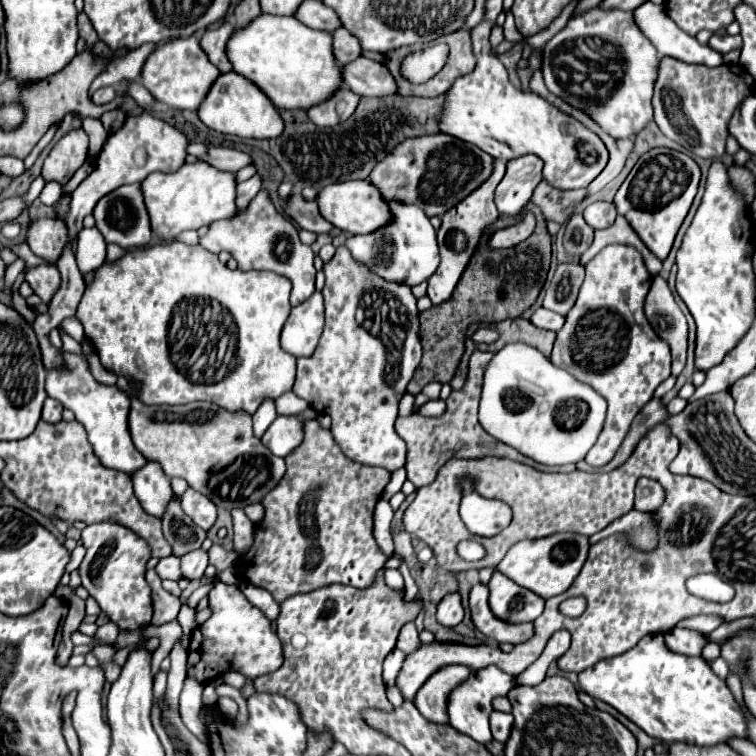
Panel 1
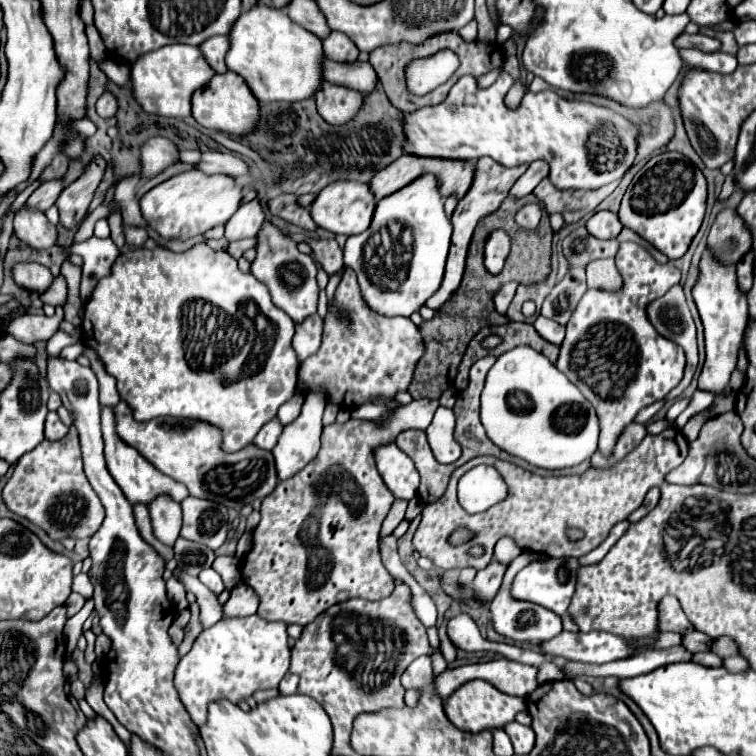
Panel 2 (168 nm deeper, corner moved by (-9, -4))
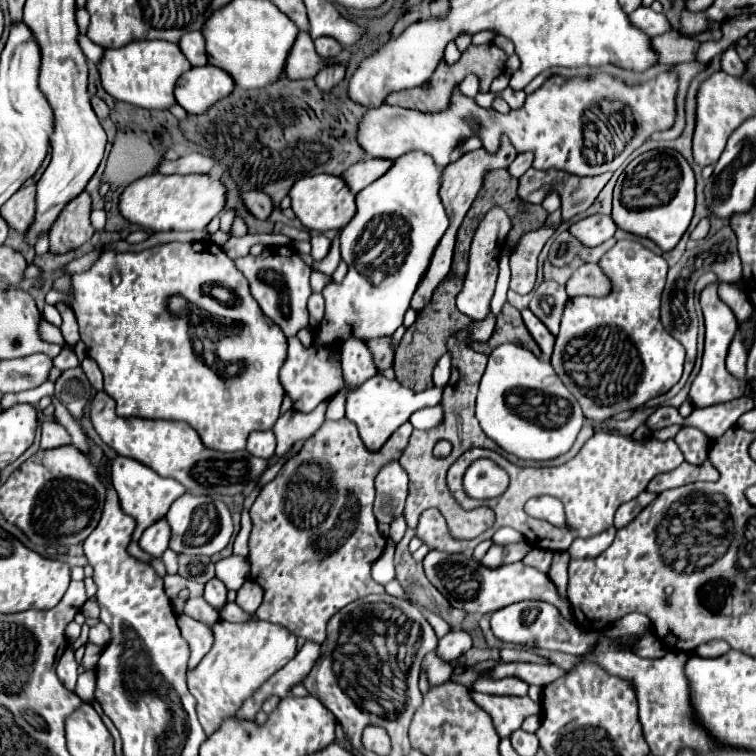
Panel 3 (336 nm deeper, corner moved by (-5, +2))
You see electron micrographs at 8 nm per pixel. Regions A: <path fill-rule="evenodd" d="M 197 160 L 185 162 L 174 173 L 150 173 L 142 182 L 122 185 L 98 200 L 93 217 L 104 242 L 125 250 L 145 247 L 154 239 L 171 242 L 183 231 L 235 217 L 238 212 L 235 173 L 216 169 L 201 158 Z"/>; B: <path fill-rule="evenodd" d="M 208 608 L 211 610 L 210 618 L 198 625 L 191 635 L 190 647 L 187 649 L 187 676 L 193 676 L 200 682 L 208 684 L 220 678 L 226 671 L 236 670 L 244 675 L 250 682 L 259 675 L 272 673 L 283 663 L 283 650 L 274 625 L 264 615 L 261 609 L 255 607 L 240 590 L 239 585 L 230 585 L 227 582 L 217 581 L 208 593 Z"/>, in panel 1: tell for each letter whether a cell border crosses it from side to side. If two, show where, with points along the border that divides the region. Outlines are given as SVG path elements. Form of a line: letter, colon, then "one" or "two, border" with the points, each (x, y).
A: two, border (141, 182), (143, 201), (154, 238)
B: one

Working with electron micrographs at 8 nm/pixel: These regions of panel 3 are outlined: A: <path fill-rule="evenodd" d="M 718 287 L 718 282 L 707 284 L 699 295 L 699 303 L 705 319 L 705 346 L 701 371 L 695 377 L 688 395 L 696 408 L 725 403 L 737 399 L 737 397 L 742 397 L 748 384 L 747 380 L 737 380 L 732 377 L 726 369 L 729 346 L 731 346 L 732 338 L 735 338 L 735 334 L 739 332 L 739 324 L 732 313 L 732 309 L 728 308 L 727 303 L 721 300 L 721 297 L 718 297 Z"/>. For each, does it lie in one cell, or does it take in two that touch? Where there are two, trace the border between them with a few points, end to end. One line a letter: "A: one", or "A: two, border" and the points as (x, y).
A: one

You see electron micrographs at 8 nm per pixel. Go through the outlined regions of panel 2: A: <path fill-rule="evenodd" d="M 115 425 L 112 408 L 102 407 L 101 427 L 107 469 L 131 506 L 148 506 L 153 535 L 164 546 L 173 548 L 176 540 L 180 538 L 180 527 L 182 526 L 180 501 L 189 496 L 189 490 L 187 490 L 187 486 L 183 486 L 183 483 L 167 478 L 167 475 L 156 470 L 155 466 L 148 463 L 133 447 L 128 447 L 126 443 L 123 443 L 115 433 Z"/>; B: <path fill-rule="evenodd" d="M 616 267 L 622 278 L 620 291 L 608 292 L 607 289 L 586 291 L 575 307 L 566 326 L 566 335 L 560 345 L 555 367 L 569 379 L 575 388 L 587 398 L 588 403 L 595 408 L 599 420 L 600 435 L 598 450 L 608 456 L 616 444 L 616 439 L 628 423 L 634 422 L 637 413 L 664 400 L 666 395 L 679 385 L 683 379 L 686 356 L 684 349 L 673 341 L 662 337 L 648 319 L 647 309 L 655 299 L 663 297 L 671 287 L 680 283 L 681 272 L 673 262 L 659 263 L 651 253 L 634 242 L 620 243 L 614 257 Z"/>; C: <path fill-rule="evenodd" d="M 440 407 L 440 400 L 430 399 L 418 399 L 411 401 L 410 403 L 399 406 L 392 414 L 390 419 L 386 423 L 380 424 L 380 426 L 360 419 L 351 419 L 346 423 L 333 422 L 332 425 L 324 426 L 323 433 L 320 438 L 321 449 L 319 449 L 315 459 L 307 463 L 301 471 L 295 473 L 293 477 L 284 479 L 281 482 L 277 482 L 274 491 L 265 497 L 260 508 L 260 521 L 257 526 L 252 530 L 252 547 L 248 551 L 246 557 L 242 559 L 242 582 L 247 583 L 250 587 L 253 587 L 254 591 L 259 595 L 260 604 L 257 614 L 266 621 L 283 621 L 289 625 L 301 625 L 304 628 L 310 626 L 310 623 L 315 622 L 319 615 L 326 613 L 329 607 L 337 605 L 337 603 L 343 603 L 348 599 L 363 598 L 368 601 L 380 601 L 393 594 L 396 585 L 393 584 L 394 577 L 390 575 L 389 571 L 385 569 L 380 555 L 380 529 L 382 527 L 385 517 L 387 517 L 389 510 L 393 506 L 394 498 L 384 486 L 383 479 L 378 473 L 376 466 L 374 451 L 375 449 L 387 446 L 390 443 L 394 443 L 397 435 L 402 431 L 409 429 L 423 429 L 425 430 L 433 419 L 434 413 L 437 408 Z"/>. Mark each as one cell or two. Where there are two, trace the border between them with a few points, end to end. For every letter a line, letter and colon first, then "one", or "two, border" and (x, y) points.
A: two, border (179, 503), (162, 494), (149, 506)
B: one
C: one

